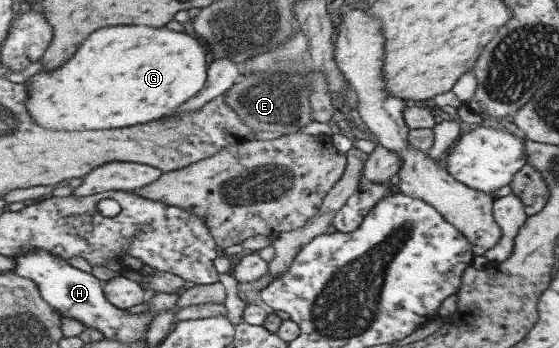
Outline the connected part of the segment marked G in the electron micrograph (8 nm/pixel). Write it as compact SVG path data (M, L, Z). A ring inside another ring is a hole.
M119 25L105 27L89 35L81 45L81 51L65 63L59 71L38 72L32 79L27 79L29 93L28 108L31 116L49 129L115 129L131 127L139 123L149 123L161 119L193 99L207 83L209 61L207 47L199 39L171 31L171 29L153 29L145 25Z

